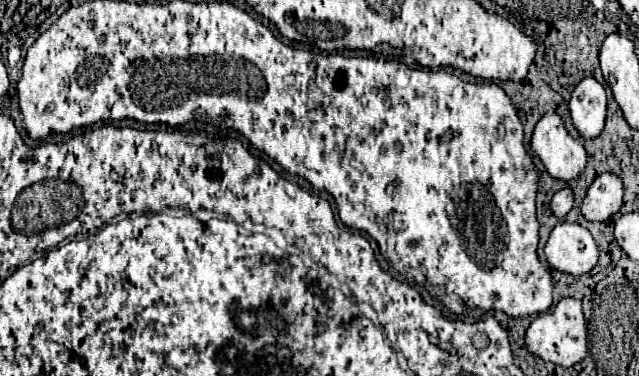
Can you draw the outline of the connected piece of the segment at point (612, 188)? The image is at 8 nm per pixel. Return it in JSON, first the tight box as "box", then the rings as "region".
{"box":[581,173,623,221],"region":[[[601,173],[591,183],[585,199],[581,201],[581,215],[587,221],[607,221],[619,211],[623,203],[623,183],[613,173]]]}

